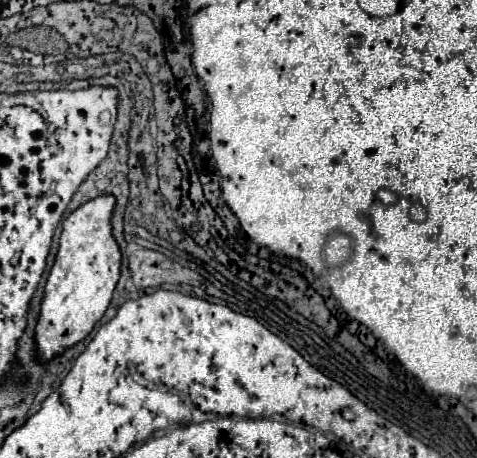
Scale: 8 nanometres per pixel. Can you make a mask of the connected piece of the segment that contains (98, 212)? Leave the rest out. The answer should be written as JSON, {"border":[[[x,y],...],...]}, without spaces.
{"border":[[[101,195],[75,209],[63,221],[59,251],[45,283],[41,313],[35,327],[35,357],[39,363],[45,363],[83,341],[111,303],[113,289],[121,275],[121,253],[111,235],[113,205],[113,195]]]}

